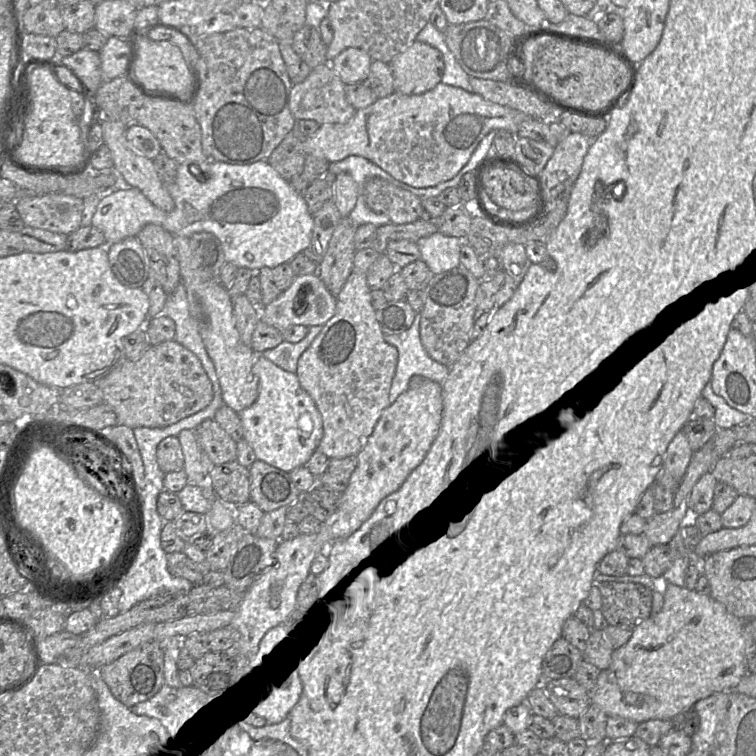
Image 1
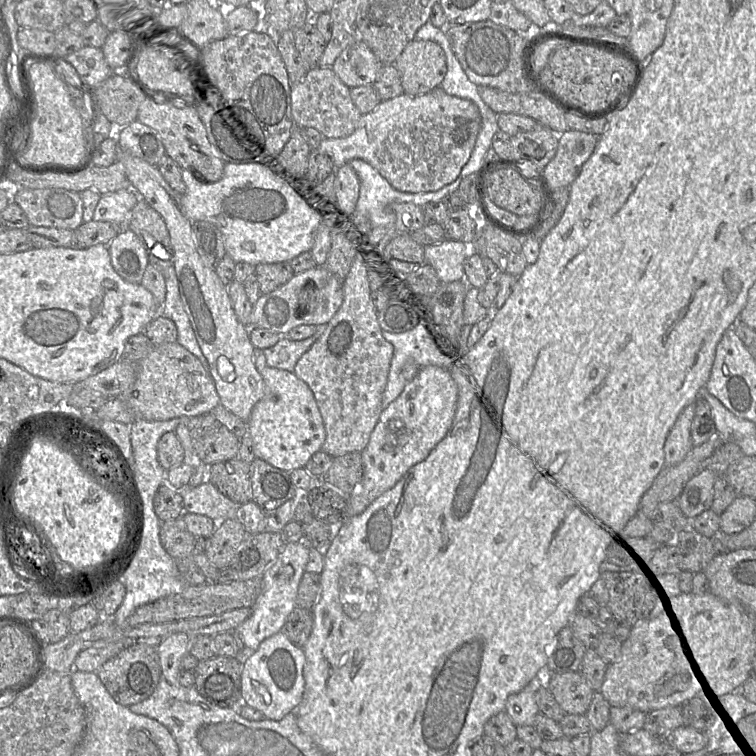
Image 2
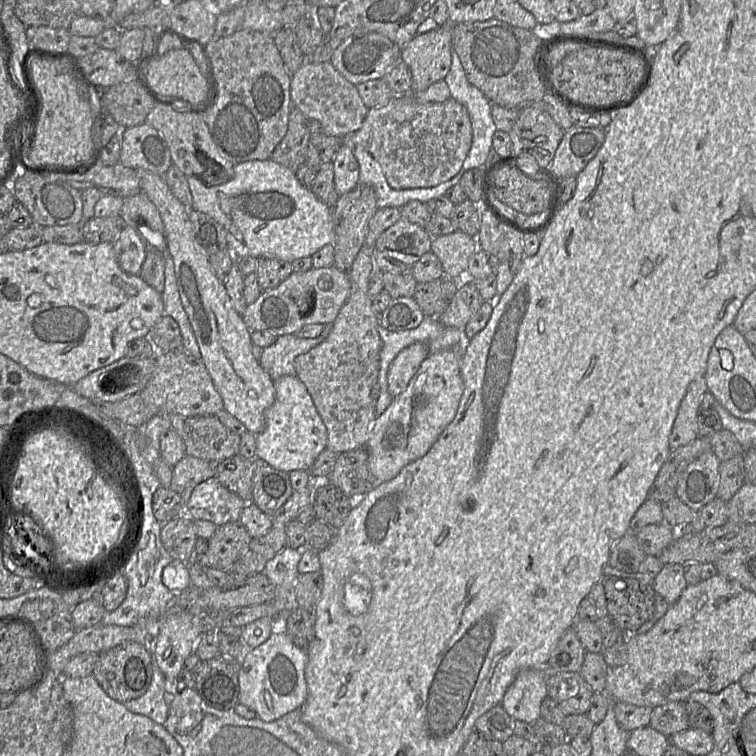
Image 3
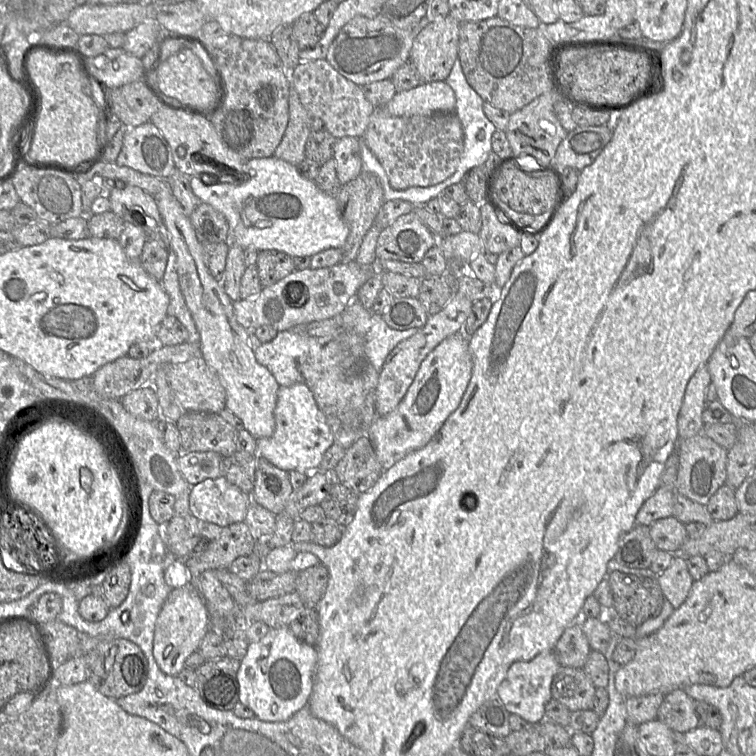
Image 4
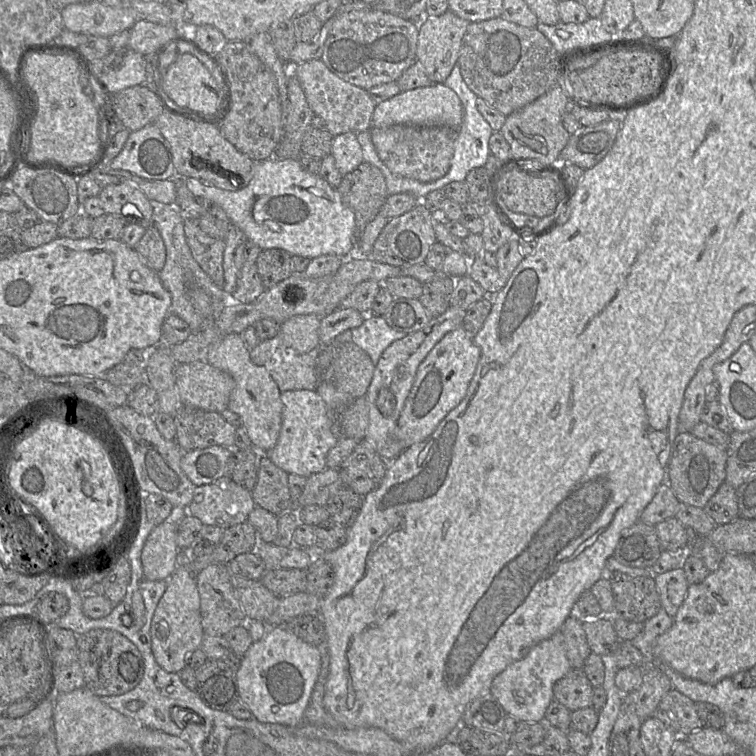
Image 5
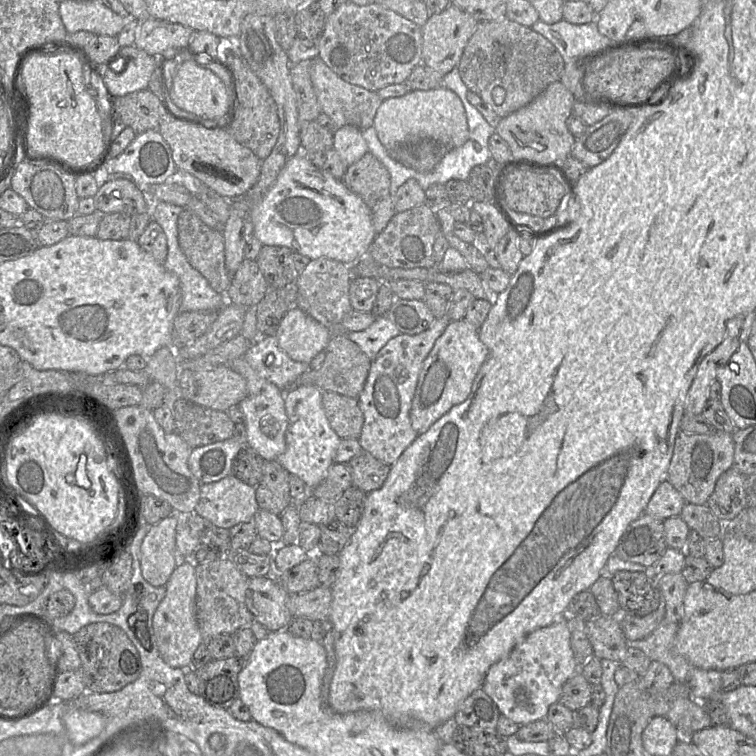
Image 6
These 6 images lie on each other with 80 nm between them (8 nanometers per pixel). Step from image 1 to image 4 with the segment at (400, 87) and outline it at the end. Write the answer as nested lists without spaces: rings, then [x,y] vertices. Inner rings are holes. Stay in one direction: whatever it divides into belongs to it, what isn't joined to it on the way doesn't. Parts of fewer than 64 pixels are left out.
[[[451,15],[432,17],[429,24],[414,37],[409,61],[415,66],[423,83],[444,81],[458,58],[458,40],[461,23]]]

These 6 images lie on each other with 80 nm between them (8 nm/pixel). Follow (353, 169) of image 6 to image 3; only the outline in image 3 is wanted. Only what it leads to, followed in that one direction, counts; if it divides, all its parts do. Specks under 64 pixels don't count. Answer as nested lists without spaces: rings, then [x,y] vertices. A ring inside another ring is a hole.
[[[358,184],[353,190],[340,195],[332,208],[335,239],[333,266],[337,269],[349,272],[353,261],[365,243],[369,223],[377,212],[376,195],[374,189],[365,184]]]

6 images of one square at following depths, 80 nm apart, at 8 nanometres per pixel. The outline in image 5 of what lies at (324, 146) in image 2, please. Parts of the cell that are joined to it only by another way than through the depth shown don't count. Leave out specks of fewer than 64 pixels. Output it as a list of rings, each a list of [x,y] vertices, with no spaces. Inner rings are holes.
[[[397,124],[387,128],[371,127],[371,139],[381,161],[397,176],[419,182],[433,182],[450,168],[456,131],[445,126]]]

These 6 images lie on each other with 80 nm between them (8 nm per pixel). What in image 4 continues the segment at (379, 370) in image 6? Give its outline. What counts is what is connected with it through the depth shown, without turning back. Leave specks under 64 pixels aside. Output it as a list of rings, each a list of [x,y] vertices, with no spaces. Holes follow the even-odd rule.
[[[456,293],[437,314],[429,316],[426,324],[413,336],[401,341],[388,354],[379,374],[375,389],[375,408],[377,417],[386,416],[397,408],[406,395],[420,368],[422,361],[446,338],[462,333],[464,323],[472,309],[473,302],[462,293]]]

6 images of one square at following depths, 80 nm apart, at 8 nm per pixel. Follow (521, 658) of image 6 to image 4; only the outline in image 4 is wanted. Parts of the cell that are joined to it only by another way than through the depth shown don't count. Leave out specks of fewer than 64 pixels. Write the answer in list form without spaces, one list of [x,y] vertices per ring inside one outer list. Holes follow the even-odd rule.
[[[544,651],[529,661],[514,662],[498,686],[497,698],[510,714],[539,725],[545,720],[545,706],[552,699],[552,681],[560,667],[553,651]]]

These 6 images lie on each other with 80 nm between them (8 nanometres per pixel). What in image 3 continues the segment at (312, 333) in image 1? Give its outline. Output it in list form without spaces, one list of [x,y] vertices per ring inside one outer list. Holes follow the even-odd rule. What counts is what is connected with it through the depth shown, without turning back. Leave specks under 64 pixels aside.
[[[324,325],[323,332],[316,338],[302,338],[297,334],[278,336],[274,344],[263,348],[259,365],[268,372],[273,382],[282,376],[296,376],[295,358],[324,342],[331,326]]]

